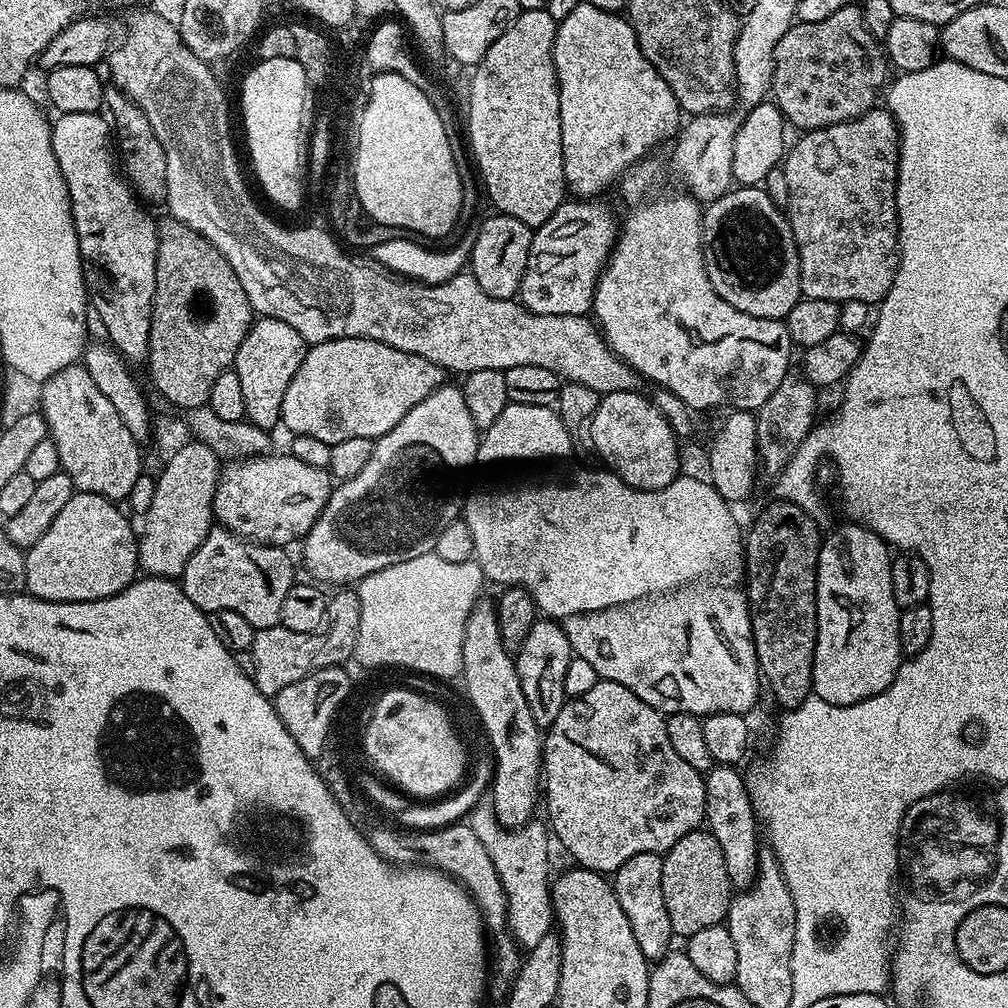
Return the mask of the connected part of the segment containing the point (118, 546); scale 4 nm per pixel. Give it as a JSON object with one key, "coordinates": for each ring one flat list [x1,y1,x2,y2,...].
{"coordinates":[[76,492,70,498,70,502,66,502,66,506,62,506,62,510,58,513,58,518,54,518,54,522,50,522,50,530,46,530,46,534,42,534,42,538,38,538,38,542,34,542,32,548,27,549,24,561,26,562,26,582,25,589,31,595,36,596,39,600,49,600,50,602,90,602,91,600,101,600,102,598,110,598,117,594,132,583,138,576,138,565,140,562,140,546,138,543,137,529,132,529,132,524,119,512,117,505,98,494,90,494,89,492]]}

